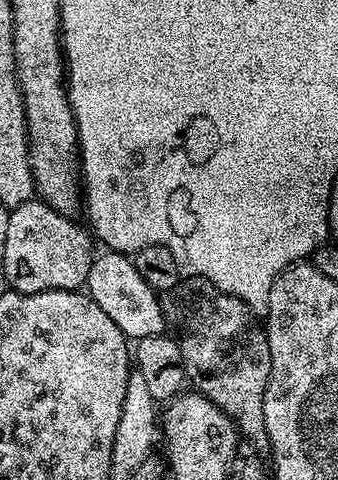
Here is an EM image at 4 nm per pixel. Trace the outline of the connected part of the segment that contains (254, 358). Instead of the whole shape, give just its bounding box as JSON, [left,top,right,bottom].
[160,277,272,451]

